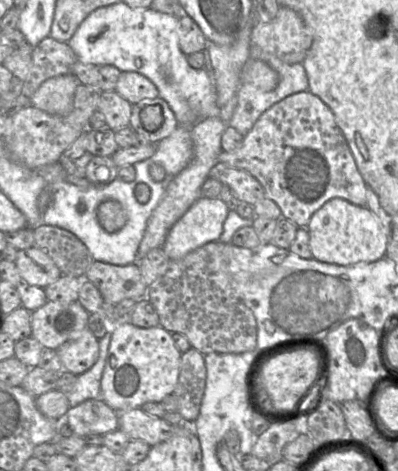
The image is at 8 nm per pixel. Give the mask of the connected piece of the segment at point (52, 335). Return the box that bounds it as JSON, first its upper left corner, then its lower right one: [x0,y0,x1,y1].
[31,301,89,350]

